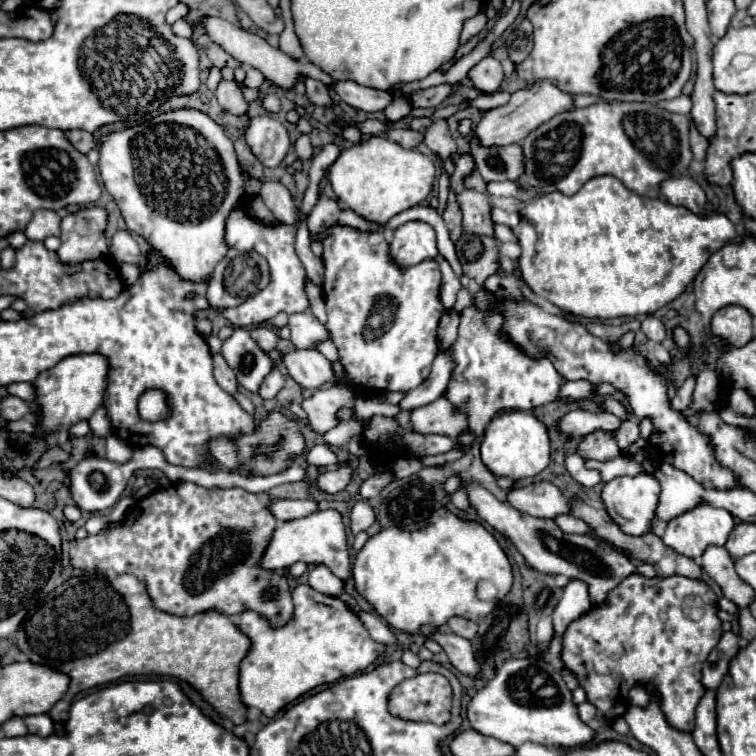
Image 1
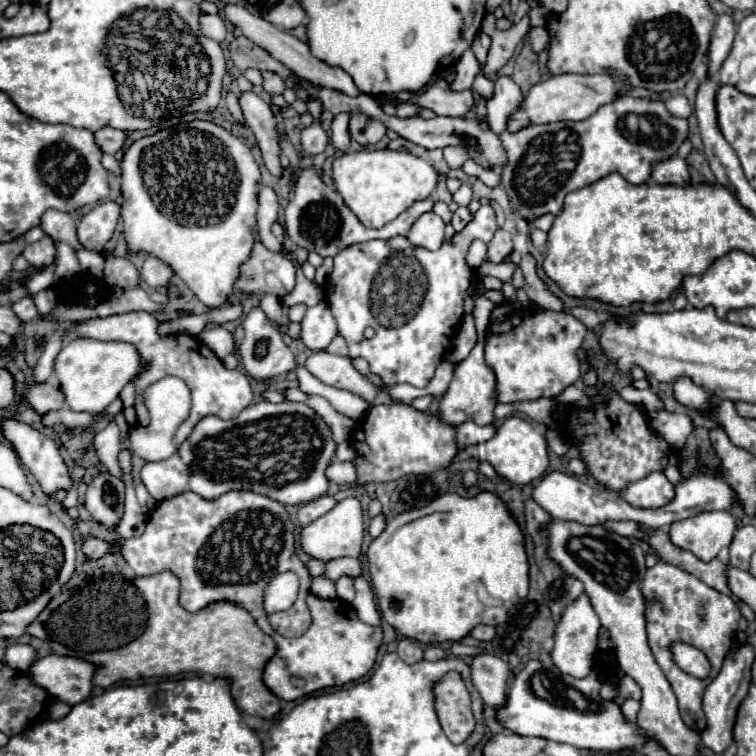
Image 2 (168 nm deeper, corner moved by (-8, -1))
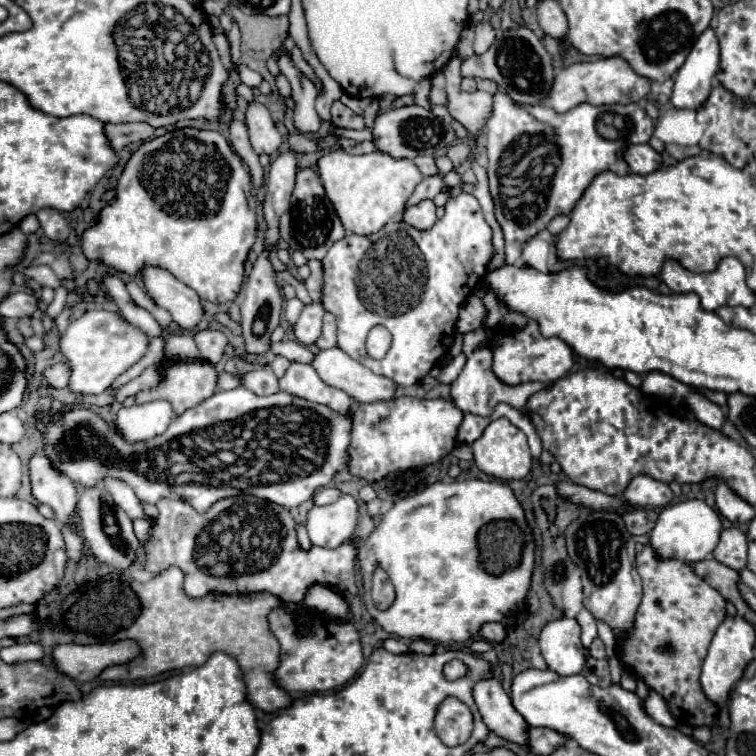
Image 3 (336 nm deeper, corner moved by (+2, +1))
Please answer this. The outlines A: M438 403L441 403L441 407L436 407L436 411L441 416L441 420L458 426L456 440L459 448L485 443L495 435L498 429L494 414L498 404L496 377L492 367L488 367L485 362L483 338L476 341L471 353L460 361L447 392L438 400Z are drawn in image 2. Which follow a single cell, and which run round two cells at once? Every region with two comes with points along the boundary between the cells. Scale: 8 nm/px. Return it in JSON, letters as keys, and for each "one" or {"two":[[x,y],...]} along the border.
{"A":{"two":[[496,423],[482,425],[467,420],[458,426]]}}

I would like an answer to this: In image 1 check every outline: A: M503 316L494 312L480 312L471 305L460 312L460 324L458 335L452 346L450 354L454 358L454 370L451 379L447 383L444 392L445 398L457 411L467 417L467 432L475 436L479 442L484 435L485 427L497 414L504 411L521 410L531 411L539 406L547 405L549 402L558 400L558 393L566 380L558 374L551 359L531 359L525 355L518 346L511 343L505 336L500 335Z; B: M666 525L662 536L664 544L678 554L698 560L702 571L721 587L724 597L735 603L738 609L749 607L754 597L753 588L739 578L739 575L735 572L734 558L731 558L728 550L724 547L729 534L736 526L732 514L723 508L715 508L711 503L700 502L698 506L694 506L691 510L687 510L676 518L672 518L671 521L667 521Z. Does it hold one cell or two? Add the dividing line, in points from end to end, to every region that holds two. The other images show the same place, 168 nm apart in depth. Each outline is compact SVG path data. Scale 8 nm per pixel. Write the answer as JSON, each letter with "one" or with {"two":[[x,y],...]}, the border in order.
{"A":"one","B":{"two":[[723,546],[709,545],[702,552],[698,560]]}}

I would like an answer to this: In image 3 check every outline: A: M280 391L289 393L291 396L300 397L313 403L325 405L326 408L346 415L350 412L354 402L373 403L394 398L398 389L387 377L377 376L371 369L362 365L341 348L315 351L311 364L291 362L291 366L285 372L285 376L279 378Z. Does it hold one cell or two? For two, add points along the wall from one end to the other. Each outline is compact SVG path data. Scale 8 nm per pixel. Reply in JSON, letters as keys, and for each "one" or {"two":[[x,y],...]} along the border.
{"A":{"two":[[310,364],[324,382],[344,390],[354,401]]}}

